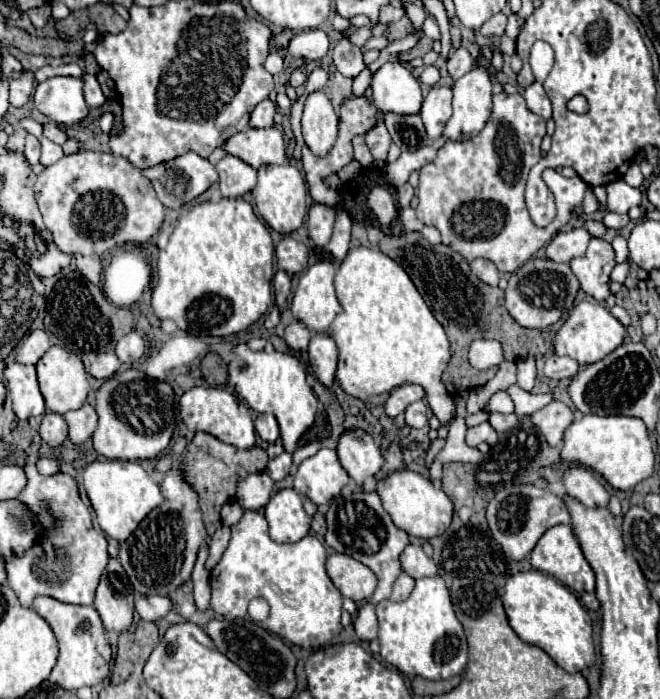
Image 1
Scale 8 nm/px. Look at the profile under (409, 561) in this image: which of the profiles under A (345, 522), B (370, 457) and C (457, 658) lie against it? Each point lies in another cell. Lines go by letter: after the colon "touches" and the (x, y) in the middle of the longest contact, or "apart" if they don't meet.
A: touches (399, 556)
B: apart
C: touches (426, 576)

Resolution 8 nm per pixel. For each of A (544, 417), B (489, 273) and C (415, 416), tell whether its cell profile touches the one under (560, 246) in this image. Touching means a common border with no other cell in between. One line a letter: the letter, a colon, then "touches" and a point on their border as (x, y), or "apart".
A: apart
B: apart
C: apart

